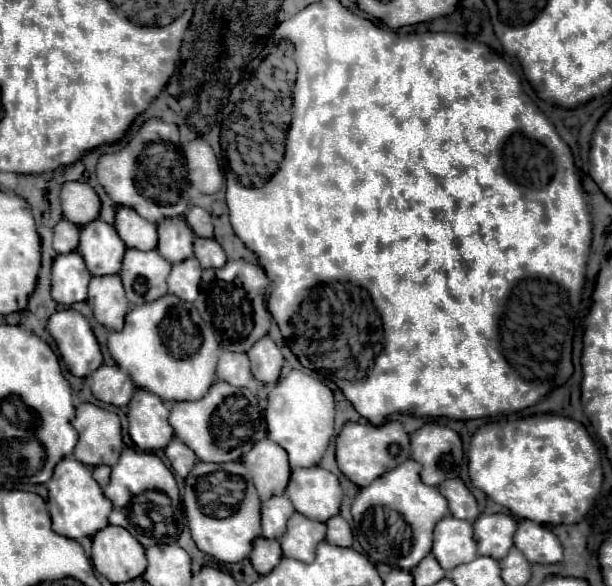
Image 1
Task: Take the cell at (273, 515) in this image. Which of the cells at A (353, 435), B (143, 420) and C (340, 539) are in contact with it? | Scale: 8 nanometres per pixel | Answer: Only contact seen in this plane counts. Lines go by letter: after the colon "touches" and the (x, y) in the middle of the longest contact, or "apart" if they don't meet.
A: apart
B: apart
C: apart

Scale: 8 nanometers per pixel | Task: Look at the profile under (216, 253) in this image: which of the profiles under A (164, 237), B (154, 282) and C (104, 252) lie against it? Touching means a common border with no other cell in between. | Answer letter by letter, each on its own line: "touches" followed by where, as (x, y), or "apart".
A: touches (192, 247)
B: apart
C: apart

